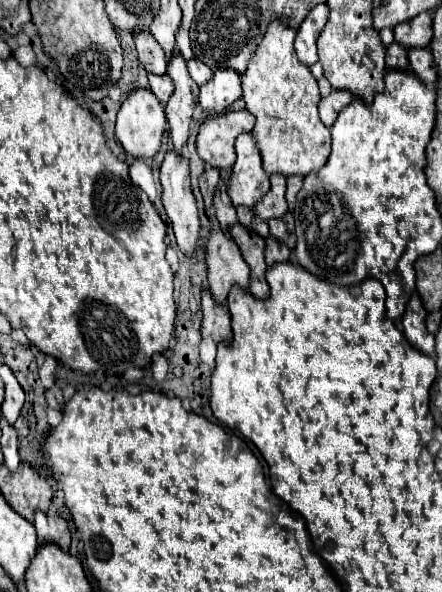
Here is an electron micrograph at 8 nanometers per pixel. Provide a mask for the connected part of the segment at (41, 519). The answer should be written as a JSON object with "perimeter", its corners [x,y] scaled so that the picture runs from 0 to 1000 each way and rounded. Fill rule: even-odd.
{"perimeter":[[[86,863],[77,870],[77,890],[86,897],[86,914],[100,917],[122,917],[140,931],[158,927],[158,897],[149,890],[149,877],[140,877],[127,867],[95,867]]]}

